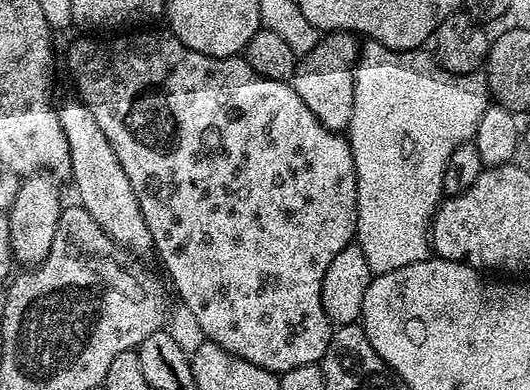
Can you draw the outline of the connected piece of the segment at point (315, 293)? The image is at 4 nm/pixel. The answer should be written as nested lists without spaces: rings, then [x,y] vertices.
[[[141,30],[130,31],[133,32],[130,36],[109,34],[106,35],[109,36],[106,40],[96,40],[93,37],[96,35],[93,34],[81,34],[85,36],[79,37],[70,46],[69,53],[65,56],[65,64],[69,67],[69,76],[73,79],[74,86],[77,87],[76,99],[80,100],[83,106],[87,106],[91,118],[95,118],[95,122],[99,124],[99,130],[103,130],[103,134],[107,136],[107,142],[111,144],[111,150],[115,152],[115,158],[119,160],[119,166],[123,166],[123,171],[131,182],[131,190],[135,190],[135,198],[139,198],[139,210],[143,210],[143,218],[147,218],[147,230],[151,230],[153,248],[155,253],[157,252],[158,258],[165,263],[165,272],[173,279],[173,288],[177,291],[178,298],[185,303],[186,310],[193,315],[198,330],[205,335],[202,337],[208,343],[217,344],[223,350],[227,350],[247,362],[255,362],[255,366],[263,366],[263,370],[280,374],[287,370],[295,370],[295,366],[320,364],[329,345],[329,340],[333,337],[334,330],[334,325],[329,323],[327,314],[323,310],[323,298],[321,297],[323,274],[327,274],[327,266],[331,266],[335,254],[339,254],[339,250],[343,250],[348,244],[354,243],[357,234],[357,175],[355,174],[355,158],[348,139],[342,133],[327,130],[327,126],[323,126],[323,122],[319,122],[319,118],[315,118],[315,114],[311,114],[311,110],[307,110],[307,106],[299,98],[299,94],[295,94],[292,83],[263,78],[255,70],[251,70],[249,63],[241,56],[229,56],[224,60],[207,54],[199,54],[199,50],[191,50],[187,46],[183,46],[183,42],[179,42],[179,38],[175,38],[172,32],[168,30],[162,30],[162,32],[137,31]]]

